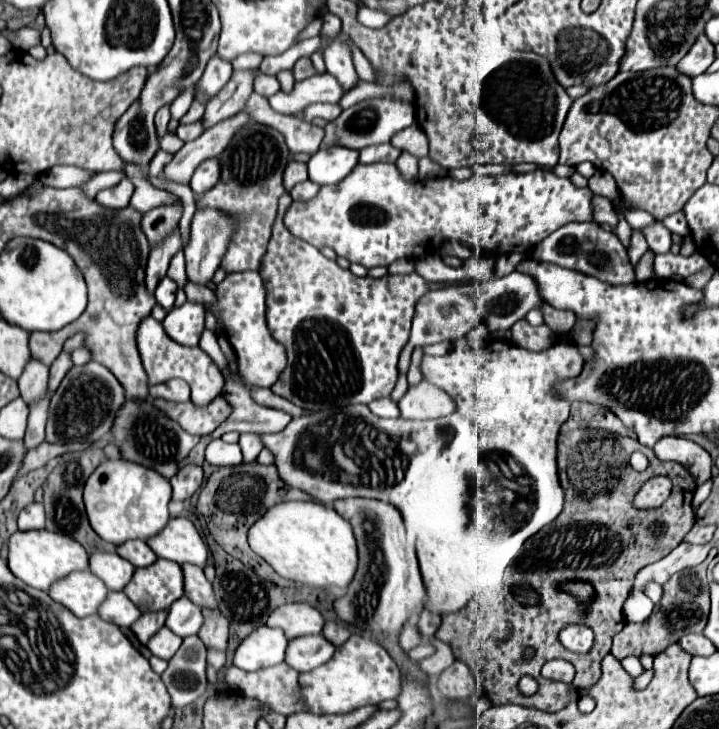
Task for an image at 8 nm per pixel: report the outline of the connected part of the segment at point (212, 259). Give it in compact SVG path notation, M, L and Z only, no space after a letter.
M197 210L191 222L191 238L189 244L183 248L185 258L187 258L187 278L199 286L207 286L213 280L213 274L219 268L221 256L227 250L231 232L233 232L233 220L227 220L227 216L219 210Z

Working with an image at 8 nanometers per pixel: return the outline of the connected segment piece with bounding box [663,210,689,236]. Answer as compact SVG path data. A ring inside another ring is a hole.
M679 210L679 212L675 212L671 218L665 218L665 220L663 220L663 226L667 226L671 232L681 234L681 236L685 236L685 234L689 232L687 220L685 220L685 216L683 216L683 212L681 212L681 210Z

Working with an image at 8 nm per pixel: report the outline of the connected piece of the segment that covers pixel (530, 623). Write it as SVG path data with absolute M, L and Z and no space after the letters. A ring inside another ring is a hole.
M575 430L559 436L559 478L565 488L565 508L559 514L559 520L551 522L539 530L523 546L521 556L511 564L505 576L505 622L511 624L515 632L515 646L483 646L487 634L479 636L479 658L477 658L477 680L481 682L485 694L493 706L519 704L531 706L543 712L559 712L571 700L577 700L581 690L591 688L599 682L601 660L609 654L611 642L617 632L623 630L623 604L633 590L635 574L651 562L661 560L671 550L675 550L685 534L695 524L691 510L691 494L695 478L679 462L663 462L647 446L641 446L637 440L619 436L607 430ZM635 450L643 450L649 456L649 468L645 472L635 472L629 464L629 456ZM665 474L673 480L673 492L669 500L657 510L635 510L633 496L637 494L641 482L651 476ZM651 522L667 522L667 532L661 538L649 534ZM563 580L587 580L595 586L597 596L585 614L575 612L575 600L557 590L557 584ZM571 624L589 624L595 632L593 650L587 656L569 652L559 642L559 632ZM527 646L535 648L533 660L523 660L523 650ZM563 658L569 660L577 674L571 684L545 680L539 672L547 660ZM485 660L495 660L495 668L485 668ZM523 674L533 676L539 682L539 692L531 698L525 698L517 690L517 682Z

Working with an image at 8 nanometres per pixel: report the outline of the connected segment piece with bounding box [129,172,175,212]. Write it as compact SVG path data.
M137 172L131 182L135 184L135 192L133 192L133 196L131 196L129 206L135 208L135 210L139 210L139 212L147 212L147 210L151 210L151 208L157 208L157 206L175 202L175 196L173 196L173 194L155 188L155 186L143 176L143 172Z

